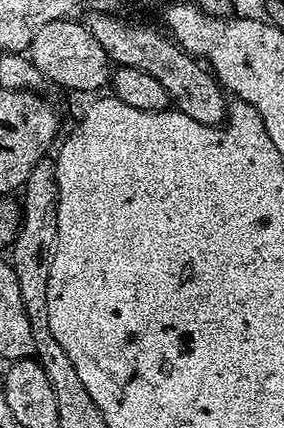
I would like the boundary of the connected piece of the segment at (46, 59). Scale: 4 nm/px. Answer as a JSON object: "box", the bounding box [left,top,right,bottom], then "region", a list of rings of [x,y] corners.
{"box":[29,17,113,94],"region":[[[70,17],[58,18],[45,24],[33,36],[29,57],[35,67],[42,72],[48,83],[56,82],[67,90],[80,90],[87,94],[90,90],[99,90],[108,85],[113,63],[107,57],[105,48],[97,44],[90,29],[79,22],[71,22]]]}

